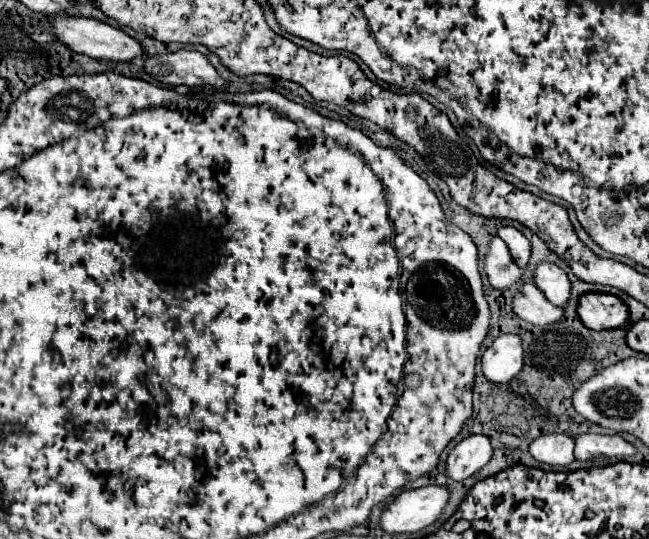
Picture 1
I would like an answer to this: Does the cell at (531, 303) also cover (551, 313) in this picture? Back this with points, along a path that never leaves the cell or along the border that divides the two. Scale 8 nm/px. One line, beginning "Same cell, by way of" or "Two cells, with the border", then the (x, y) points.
Same cell, by way of (539, 314)

